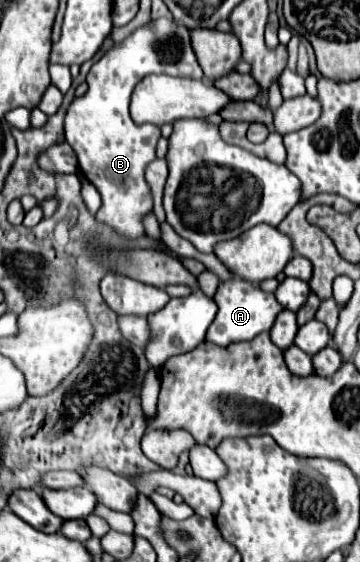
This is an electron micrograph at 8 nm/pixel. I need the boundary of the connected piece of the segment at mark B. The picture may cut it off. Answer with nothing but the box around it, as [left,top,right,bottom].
[65,19,203,241]

